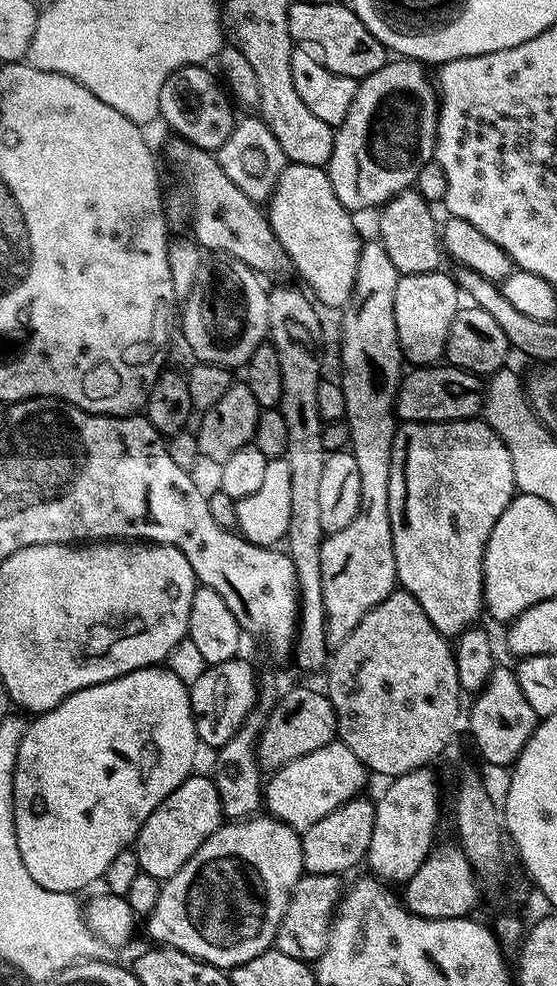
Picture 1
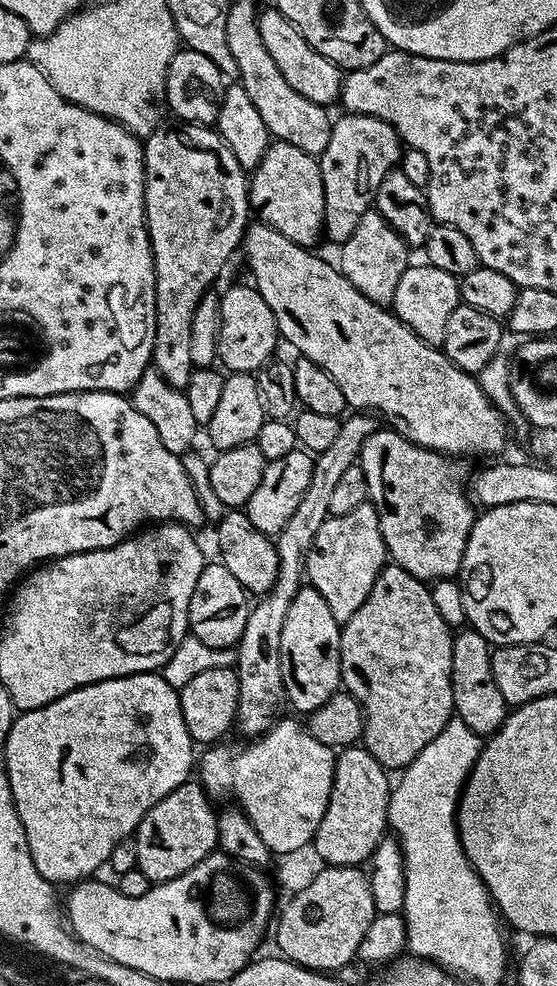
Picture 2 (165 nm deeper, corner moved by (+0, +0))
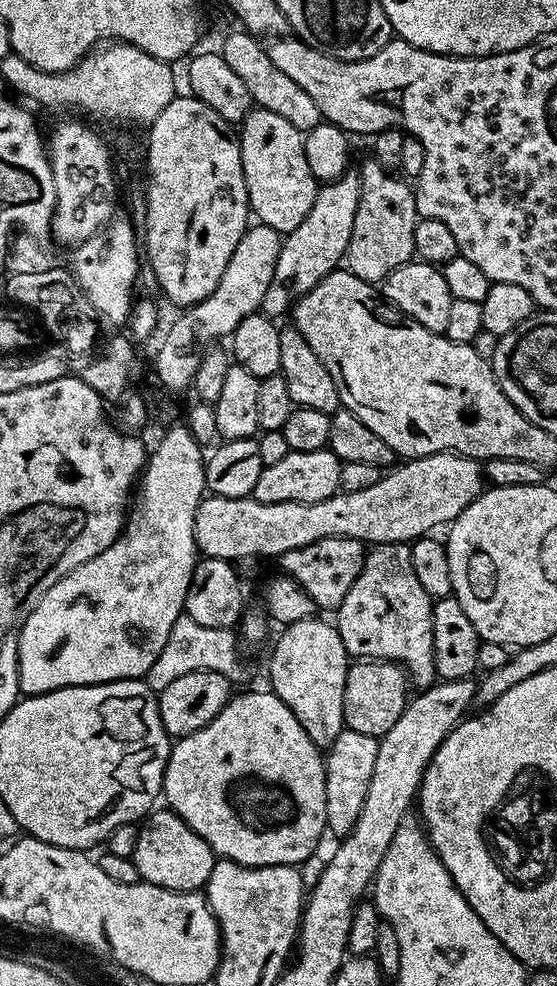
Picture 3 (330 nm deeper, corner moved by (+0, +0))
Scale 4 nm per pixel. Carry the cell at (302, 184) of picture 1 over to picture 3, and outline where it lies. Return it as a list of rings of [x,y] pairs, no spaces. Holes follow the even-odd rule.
[[[253,107],[238,124],[242,174],[248,191],[248,206],[257,221],[281,234],[302,226],[314,206],[318,181],[306,162],[305,133],[298,131],[274,110]]]

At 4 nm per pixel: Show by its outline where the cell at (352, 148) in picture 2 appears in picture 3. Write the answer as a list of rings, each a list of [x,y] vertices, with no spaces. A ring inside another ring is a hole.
[[[352,170],[345,172],[337,180],[321,183],[317,187],[314,206],[310,206],[310,214],[306,214],[302,226],[283,237],[278,262],[274,266],[274,278],[270,278],[266,298],[262,298],[260,303],[263,315],[287,317],[297,300],[314,290],[314,286],[318,286],[318,282],[322,282],[326,274],[341,267],[348,255],[350,234],[354,234],[354,214],[358,214],[359,197],[360,178]]]

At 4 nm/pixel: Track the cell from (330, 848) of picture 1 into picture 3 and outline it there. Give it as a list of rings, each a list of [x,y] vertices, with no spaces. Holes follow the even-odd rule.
[[[345,728],[334,738],[324,756],[324,777],[326,778],[326,822],[335,836],[343,838],[354,830],[355,822],[366,801],[366,790],[373,777],[374,762],[377,761],[379,739],[370,734],[358,734],[358,730]]]

